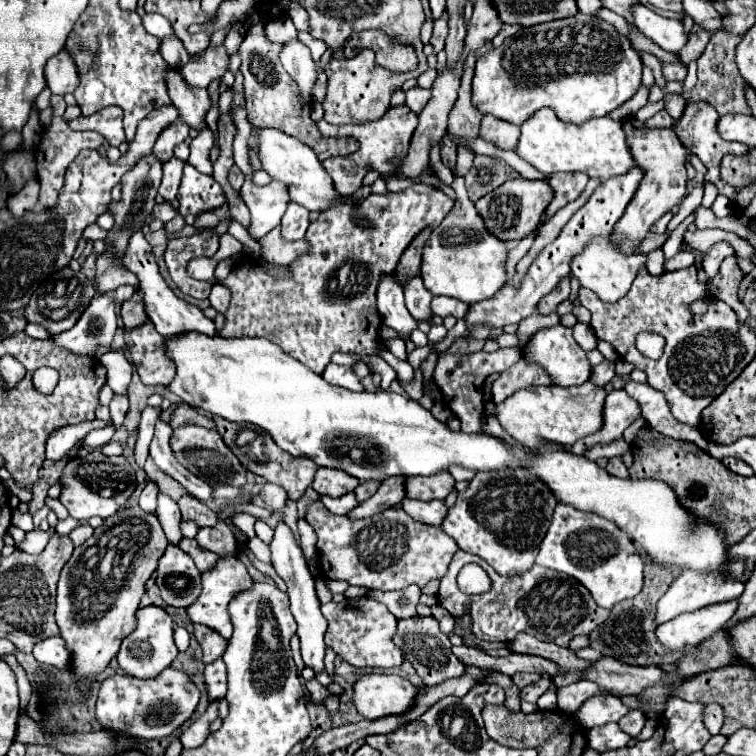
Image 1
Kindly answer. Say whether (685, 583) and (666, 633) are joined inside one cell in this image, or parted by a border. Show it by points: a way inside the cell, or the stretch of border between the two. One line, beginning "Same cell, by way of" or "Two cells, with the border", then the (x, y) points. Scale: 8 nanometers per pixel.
Two cells, with the border (656, 627), (669, 620), (673, 620), (673, 618), (681, 614), (696, 612), (698, 609), (706, 608), (713, 604), (738, 600)

